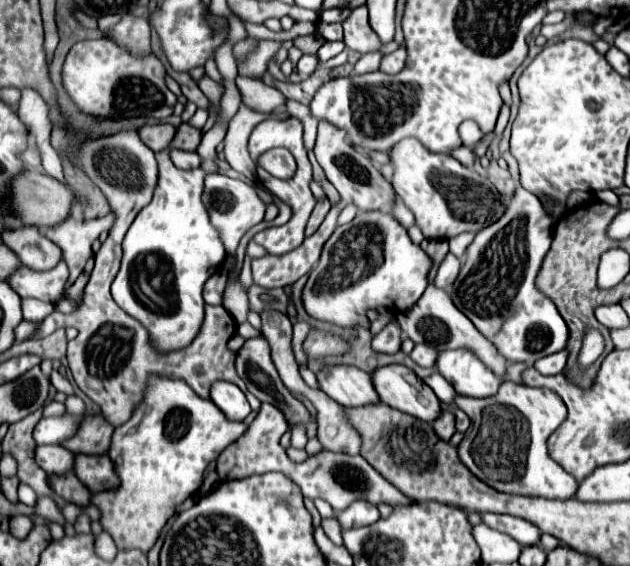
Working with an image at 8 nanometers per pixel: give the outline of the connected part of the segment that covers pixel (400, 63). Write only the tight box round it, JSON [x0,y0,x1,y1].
[380,47,406,73]

